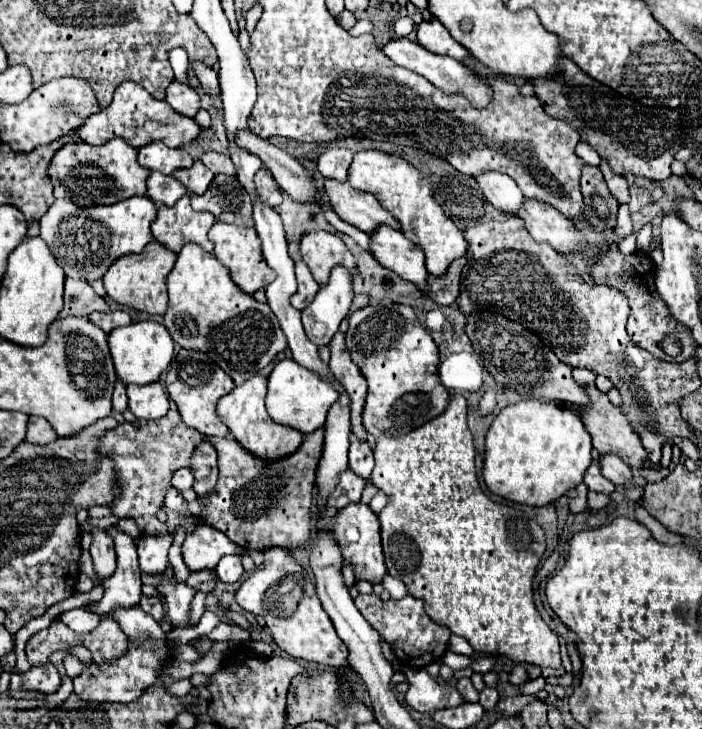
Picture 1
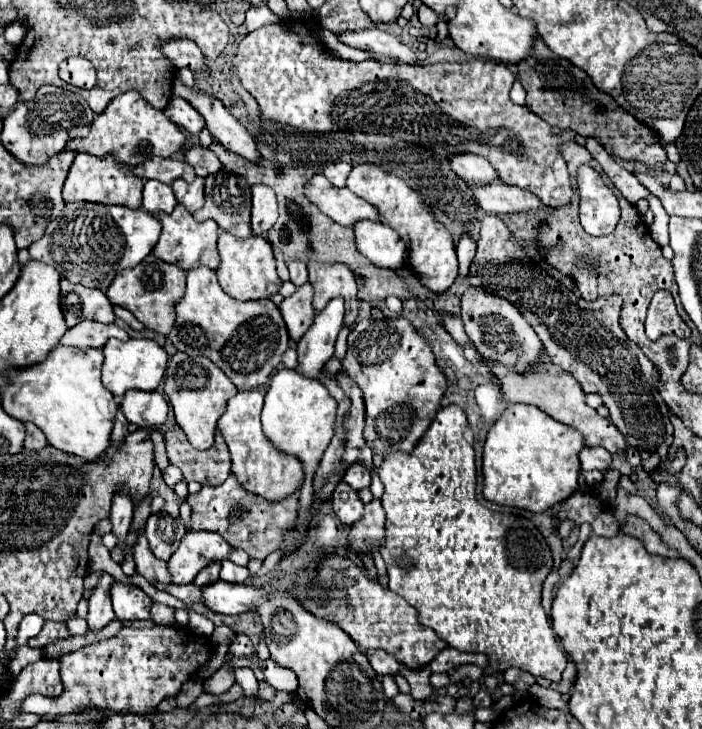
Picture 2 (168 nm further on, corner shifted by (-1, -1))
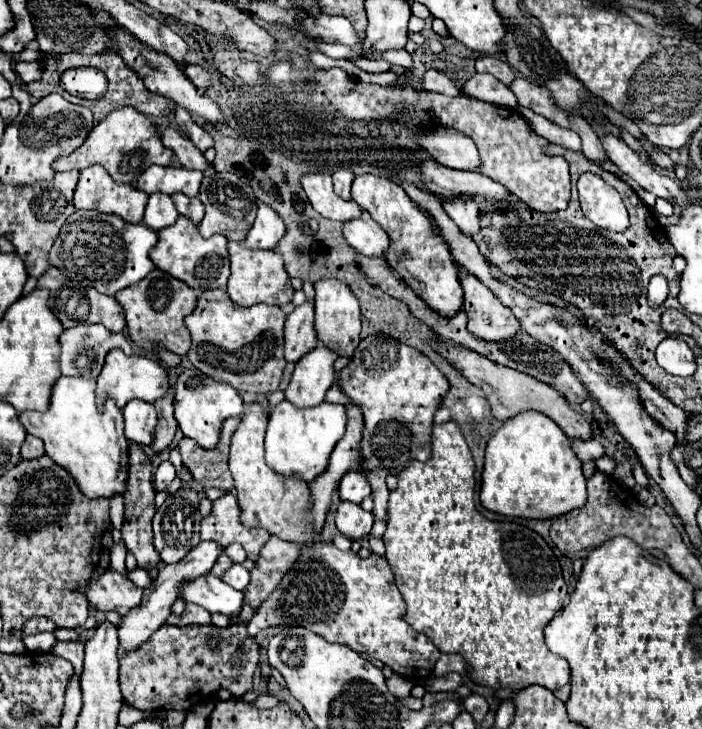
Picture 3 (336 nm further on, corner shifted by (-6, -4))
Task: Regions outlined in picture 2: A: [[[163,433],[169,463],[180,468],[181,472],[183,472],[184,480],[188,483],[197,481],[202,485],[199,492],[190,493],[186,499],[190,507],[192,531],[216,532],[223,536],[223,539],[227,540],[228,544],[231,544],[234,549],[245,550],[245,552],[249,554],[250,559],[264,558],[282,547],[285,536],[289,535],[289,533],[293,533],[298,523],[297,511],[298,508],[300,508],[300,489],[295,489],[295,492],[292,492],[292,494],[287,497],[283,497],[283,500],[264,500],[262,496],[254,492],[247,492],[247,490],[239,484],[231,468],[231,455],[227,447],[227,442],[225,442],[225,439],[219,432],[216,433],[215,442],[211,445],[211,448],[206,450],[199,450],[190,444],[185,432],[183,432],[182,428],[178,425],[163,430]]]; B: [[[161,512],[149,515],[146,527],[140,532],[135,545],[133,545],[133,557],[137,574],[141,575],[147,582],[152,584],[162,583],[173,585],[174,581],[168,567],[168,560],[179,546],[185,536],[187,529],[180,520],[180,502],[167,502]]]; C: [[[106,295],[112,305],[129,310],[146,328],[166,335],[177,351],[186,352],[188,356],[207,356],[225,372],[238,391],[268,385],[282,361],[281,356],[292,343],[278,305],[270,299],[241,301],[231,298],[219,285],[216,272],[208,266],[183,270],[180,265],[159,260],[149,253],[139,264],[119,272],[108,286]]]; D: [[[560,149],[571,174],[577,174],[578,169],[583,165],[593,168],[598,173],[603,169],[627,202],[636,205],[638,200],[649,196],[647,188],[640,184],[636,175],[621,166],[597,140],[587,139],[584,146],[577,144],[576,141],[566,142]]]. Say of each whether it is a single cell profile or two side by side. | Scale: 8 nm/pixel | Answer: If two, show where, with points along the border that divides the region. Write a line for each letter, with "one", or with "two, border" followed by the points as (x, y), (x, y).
A: two, border (232, 471), (225, 481), (217, 485), (202, 486)
B: two, border (143, 532), (148, 548), (157, 557), (166, 562)
C: two, border (186, 270), (183, 292), (174, 303), (175, 318), (166, 335)
D: two, border (584, 145), (592, 157), (602, 168)

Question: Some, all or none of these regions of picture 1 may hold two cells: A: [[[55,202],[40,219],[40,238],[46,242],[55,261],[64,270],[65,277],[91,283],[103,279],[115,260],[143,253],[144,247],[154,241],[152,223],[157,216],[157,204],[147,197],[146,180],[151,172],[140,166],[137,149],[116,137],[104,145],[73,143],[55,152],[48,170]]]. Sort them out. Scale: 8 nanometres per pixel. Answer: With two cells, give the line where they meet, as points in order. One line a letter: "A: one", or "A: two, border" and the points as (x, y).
A: two, border (146, 196), (134, 195), (111, 204), (89, 206), (80, 206), (68, 198), (55, 198)

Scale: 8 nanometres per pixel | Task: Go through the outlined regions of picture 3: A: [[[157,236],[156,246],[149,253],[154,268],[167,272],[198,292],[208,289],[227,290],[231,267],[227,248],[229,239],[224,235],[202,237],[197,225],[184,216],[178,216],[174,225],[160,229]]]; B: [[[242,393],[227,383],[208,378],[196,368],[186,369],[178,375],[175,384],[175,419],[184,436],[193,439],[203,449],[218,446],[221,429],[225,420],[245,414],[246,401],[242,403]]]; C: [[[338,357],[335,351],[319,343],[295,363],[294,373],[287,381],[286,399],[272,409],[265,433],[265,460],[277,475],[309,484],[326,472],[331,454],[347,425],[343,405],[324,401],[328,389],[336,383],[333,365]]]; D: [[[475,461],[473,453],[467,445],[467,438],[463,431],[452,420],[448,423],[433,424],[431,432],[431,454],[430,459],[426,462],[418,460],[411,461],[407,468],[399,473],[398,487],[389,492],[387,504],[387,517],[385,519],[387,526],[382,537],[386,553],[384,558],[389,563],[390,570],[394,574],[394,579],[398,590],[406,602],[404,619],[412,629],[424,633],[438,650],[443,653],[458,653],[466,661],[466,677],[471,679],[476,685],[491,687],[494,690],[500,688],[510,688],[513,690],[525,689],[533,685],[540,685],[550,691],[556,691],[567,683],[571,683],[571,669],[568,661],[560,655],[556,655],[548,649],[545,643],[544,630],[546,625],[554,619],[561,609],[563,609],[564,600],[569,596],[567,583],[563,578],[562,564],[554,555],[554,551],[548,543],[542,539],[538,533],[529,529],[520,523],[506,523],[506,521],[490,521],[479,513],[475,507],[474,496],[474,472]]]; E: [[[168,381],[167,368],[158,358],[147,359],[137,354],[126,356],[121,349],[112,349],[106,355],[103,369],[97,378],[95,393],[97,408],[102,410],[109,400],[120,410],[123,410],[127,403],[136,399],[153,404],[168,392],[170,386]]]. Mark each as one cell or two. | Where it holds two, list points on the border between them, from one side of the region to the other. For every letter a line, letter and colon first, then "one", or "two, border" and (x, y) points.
A: one
B: one
C: two, border (285, 400), (287, 399), (294, 406), (304, 408), (315, 406), (323, 401)
D: one
E: one

